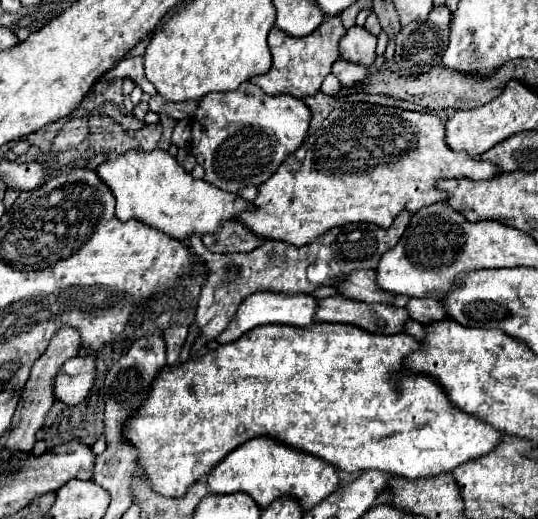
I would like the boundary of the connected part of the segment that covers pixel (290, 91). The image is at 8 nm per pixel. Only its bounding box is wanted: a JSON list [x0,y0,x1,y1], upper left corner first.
[253,17,345,97]

